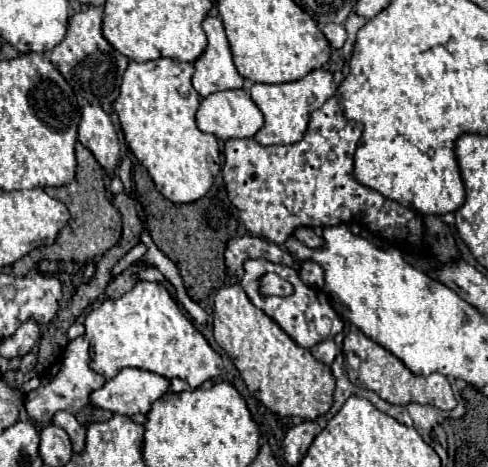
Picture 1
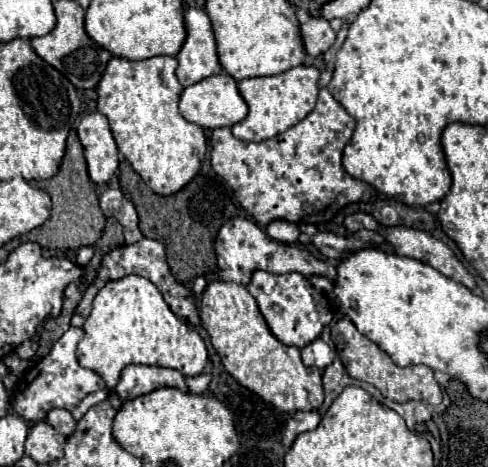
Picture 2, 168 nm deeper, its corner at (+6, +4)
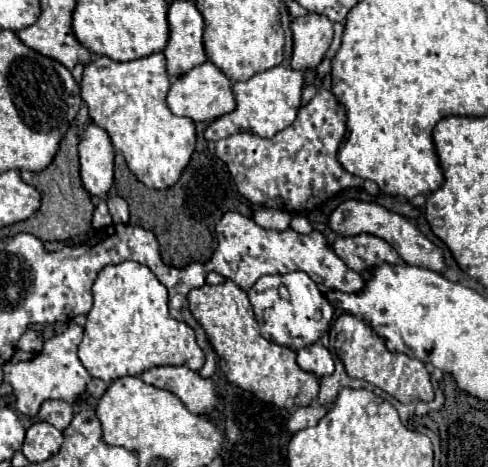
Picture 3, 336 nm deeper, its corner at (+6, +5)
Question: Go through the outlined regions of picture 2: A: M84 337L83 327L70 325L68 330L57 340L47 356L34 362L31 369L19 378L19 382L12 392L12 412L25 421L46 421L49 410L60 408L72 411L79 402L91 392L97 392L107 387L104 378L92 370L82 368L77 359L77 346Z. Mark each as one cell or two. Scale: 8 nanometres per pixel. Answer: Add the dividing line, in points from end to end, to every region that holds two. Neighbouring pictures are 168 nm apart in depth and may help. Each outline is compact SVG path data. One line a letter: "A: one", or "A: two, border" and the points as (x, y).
A: one

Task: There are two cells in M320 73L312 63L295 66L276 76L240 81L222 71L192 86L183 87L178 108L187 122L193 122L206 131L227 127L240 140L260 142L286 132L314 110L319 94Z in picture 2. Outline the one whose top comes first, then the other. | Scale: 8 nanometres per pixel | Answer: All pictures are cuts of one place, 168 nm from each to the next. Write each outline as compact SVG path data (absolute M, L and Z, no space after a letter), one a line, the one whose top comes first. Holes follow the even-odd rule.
M307 63L290 68L276 76L245 78L237 81L238 91L248 104L249 112L243 122L232 126L233 136L240 140L260 142L275 138L295 126L300 120L304 120L315 108L319 94L320 73L321 71L312 63Z
M225 71L204 78L192 86L183 87L178 108L187 122L193 122L206 131L222 127L231 129L235 124L243 122L249 112L248 104L238 91L237 81Z

